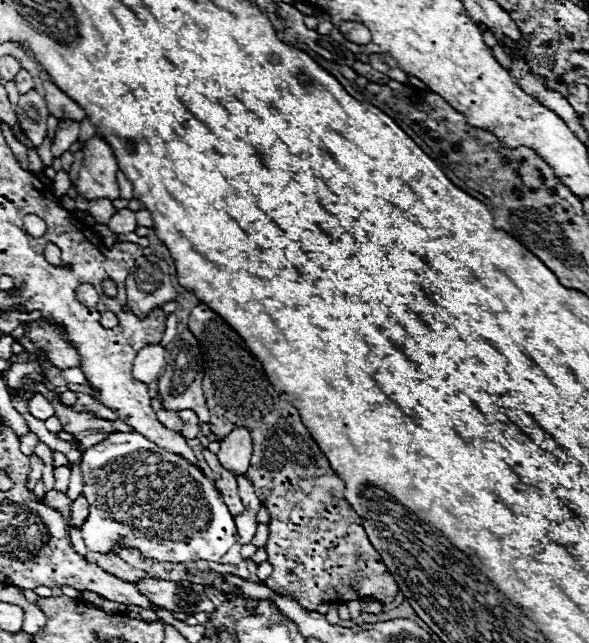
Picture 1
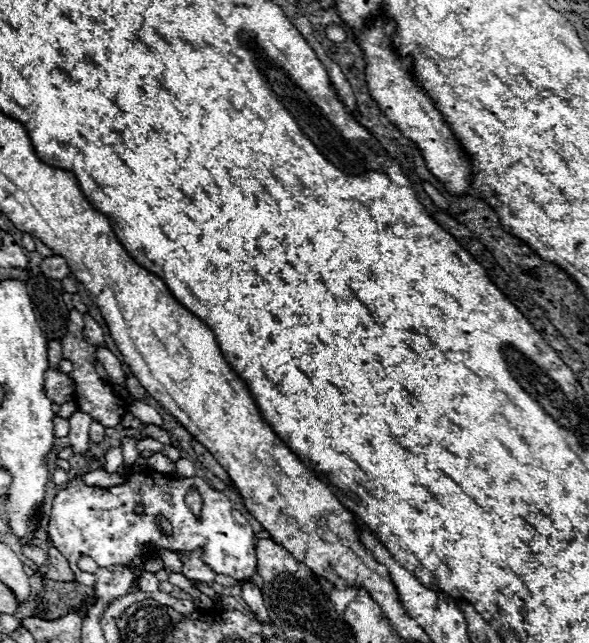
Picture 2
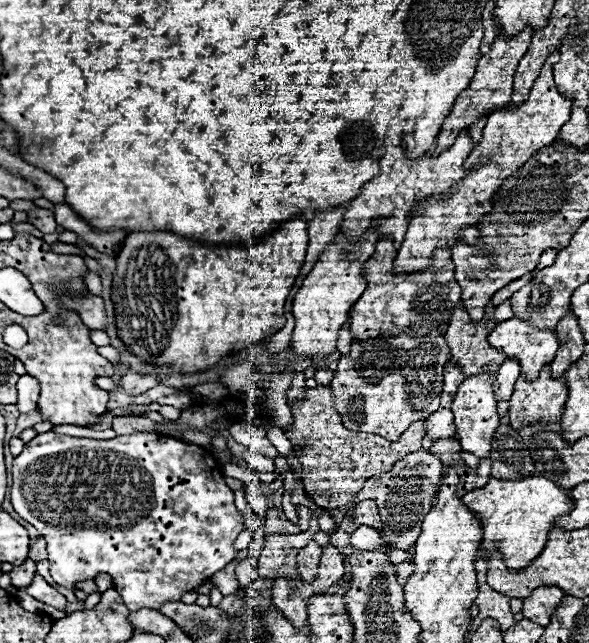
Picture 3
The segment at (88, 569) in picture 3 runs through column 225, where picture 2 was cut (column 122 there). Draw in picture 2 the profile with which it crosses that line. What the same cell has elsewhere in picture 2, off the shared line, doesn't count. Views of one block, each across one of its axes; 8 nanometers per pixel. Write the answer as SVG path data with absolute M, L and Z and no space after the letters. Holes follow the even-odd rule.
M144 468L142 472L128 472L126 482L110 488L86 486L82 476L76 476L54 496L48 534L54 546L68 560L70 570L74 572L74 584L82 586L96 584L94 574L82 572L78 568L78 560L82 556L90 556L102 568L130 566L142 550L156 554L160 548L170 552L198 550L202 562L208 564L216 574L224 574L236 580L248 580L252 574L256 574L256 544L252 526L222 492L210 488L208 482L198 476L176 478ZM190 486L196 486L204 498L204 506L198 518L184 502ZM136 504L144 506L144 514L134 512ZM156 514L162 514L172 522L172 536L160 534L158 526L154 524Z

